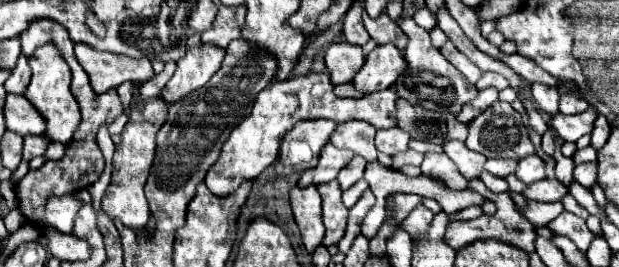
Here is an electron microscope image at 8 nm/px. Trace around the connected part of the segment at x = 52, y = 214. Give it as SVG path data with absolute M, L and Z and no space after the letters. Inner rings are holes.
M80 190L76 194L50 198L46 202L46 214L42 218L42 226L58 228L60 232L70 234L72 232L72 222L76 218L76 212L80 210L82 202L90 202L88 190Z

